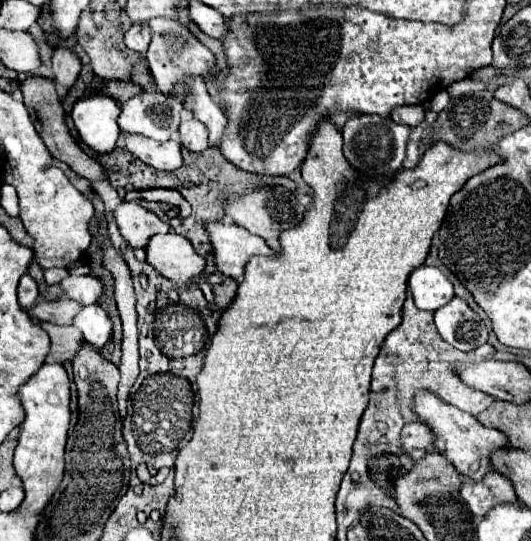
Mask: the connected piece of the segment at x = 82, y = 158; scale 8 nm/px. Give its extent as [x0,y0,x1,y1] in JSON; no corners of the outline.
[20,77,104,181]

